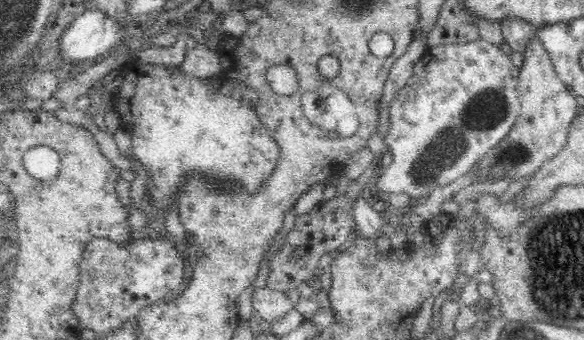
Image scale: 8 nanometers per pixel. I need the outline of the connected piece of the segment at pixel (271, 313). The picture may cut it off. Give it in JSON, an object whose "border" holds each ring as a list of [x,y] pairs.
{"border":[[[267,286],[255,289],[251,302],[253,303],[254,316],[263,324],[277,322],[294,308],[284,292]]]}

